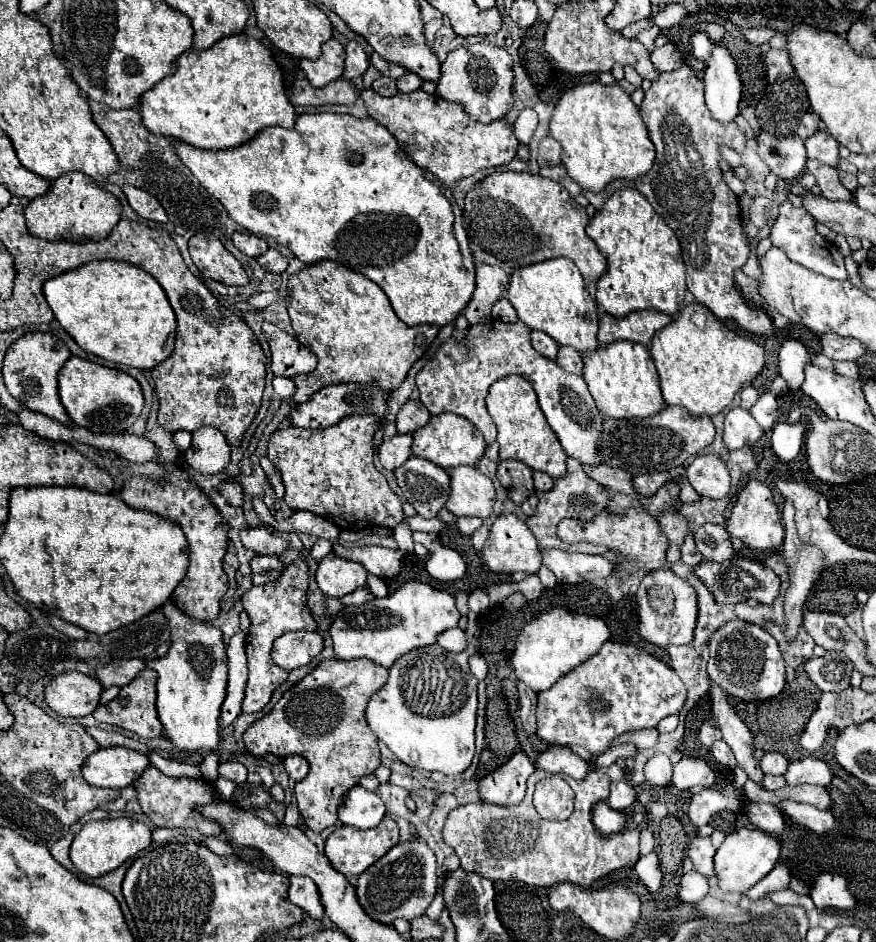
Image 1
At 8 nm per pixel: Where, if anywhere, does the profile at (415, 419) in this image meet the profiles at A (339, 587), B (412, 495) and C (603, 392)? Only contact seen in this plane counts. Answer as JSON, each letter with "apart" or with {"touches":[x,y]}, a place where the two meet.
{"A":"apart","B":"apart","C":"apart"}

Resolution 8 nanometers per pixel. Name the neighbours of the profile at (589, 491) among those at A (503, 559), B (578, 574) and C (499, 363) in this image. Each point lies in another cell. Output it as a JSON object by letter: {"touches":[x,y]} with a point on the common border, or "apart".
{"A":{"touches":[532,533]},"B":{"touches":[572,552]},"C":{"touches":[576,459]}}

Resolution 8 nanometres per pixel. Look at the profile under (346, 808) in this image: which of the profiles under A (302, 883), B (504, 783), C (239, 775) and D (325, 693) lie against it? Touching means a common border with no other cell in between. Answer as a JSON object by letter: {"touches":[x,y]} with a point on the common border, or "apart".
{"A":"apart","B":"apart","C":"apart","D":{"touches":[342,801]}}

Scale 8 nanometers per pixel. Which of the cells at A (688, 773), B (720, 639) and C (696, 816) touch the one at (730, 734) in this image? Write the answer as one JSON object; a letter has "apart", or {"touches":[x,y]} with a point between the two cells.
{"A":"apart","B":{"touches":[719,685]},"C":{"touches":[743,769]}}

